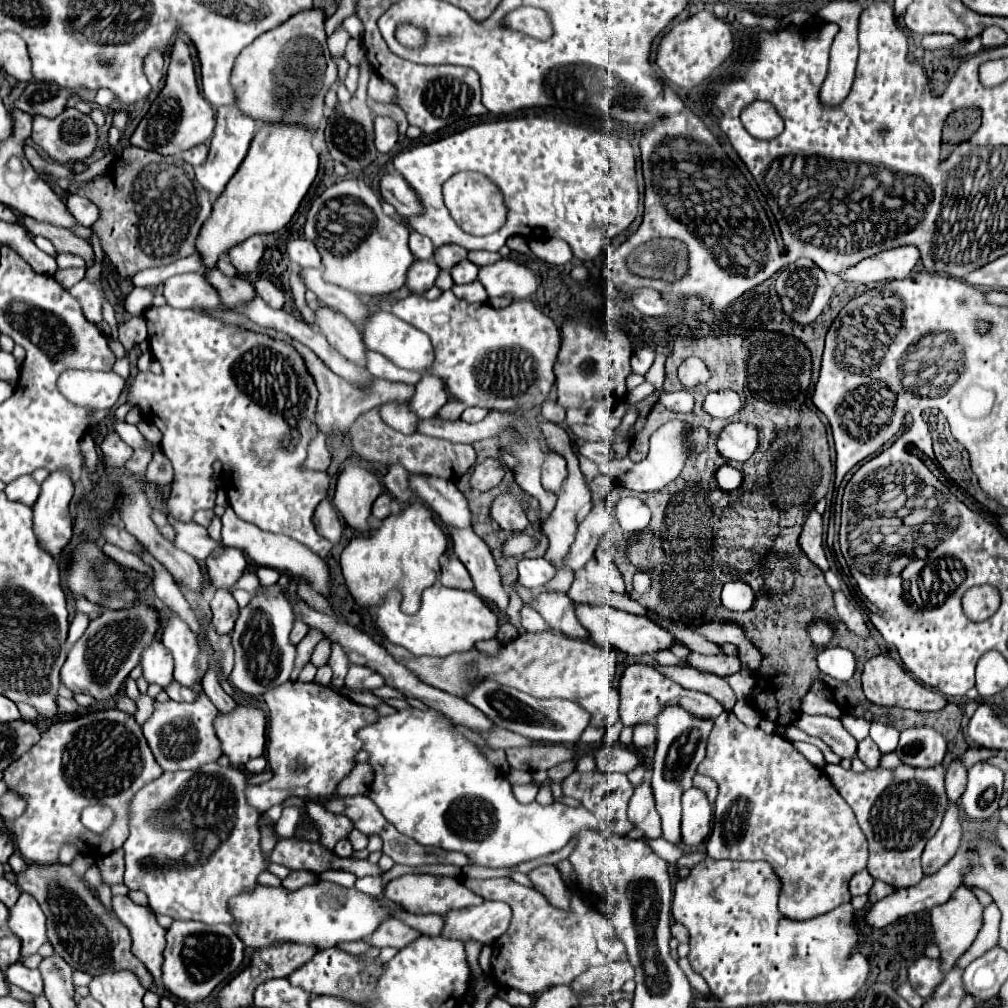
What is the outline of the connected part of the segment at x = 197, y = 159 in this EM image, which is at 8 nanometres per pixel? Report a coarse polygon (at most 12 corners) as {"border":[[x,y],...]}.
{"border":[[196,145],[182,153],[192,167],[202,165],[208,157],[206,145]]}

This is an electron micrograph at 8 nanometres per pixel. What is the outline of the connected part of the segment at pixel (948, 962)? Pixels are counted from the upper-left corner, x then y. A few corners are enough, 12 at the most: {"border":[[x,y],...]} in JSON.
{"border":[[962,885],[930,911],[946,975],[982,927],[982,905]]}

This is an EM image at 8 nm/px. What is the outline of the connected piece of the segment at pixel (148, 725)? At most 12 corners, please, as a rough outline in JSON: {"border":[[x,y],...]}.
{"border":[[206,695],[156,703],[142,725],[164,771],[222,757]]}

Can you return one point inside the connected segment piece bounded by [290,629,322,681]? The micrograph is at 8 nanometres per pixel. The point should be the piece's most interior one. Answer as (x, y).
(306, 646)

